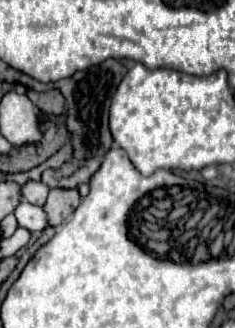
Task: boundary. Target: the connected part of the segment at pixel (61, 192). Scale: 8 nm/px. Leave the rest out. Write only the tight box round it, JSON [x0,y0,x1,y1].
[44,189,80,227]

